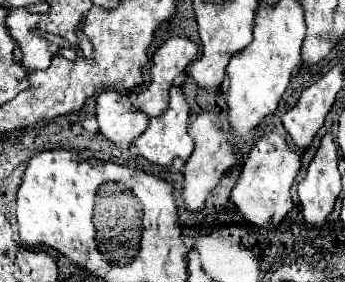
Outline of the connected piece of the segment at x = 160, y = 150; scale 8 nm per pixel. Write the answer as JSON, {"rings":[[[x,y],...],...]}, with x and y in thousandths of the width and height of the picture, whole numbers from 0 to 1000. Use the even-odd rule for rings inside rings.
{"rings":[[[499,305],[493,312],[493,369],[487,369],[487,383],[464,411],[435,418],[435,447],[388,504],[394,525],[406,532],[406,553],[417,553],[423,567],[435,567],[446,582],[464,582],[464,589],[493,589],[504,560],[545,567],[557,532],[562,532],[562,496],[545,475],[545,426],[551,426],[551,376],[545,376],[545,362],[533,348],[528,305]]]}

